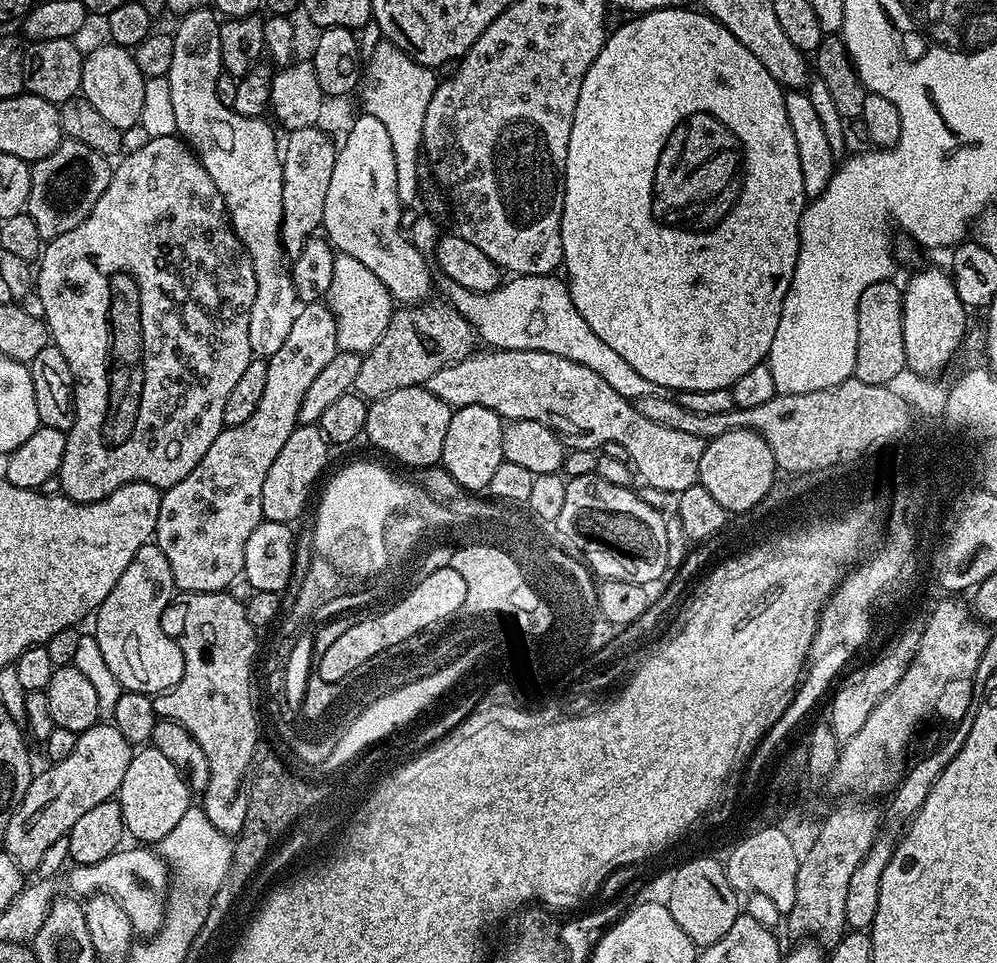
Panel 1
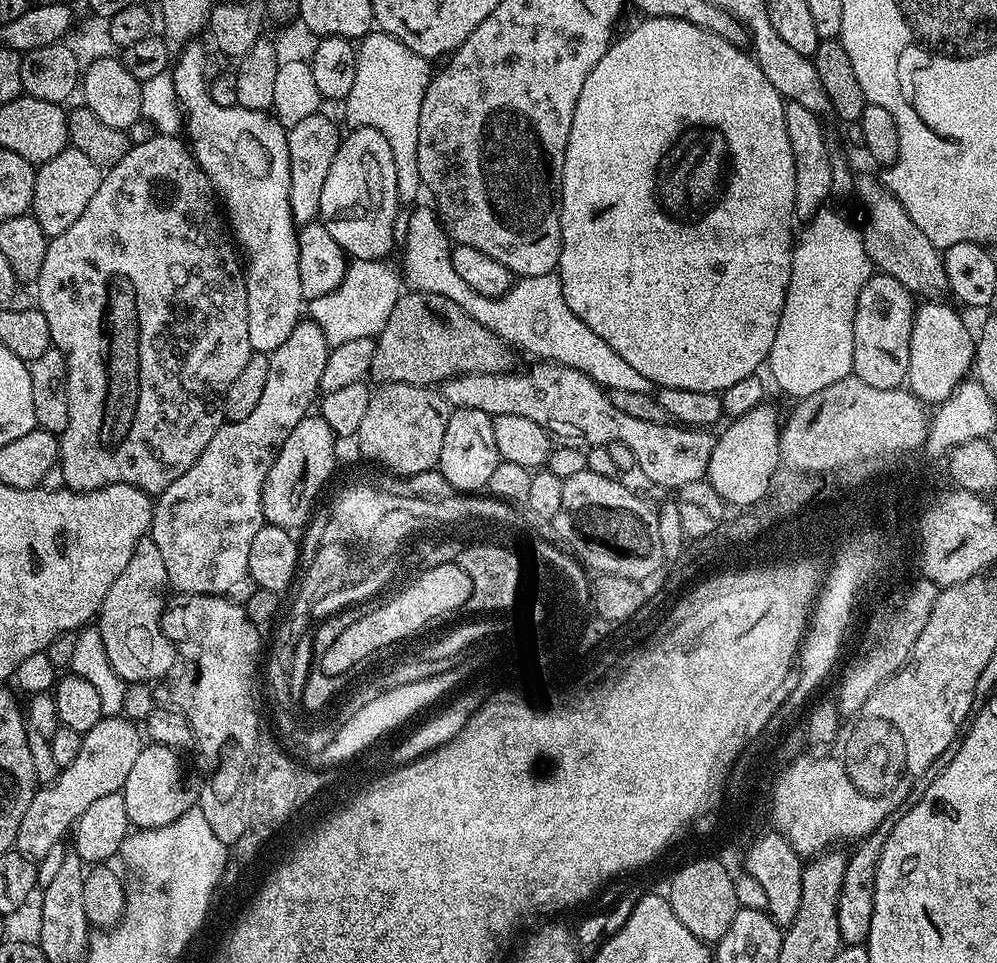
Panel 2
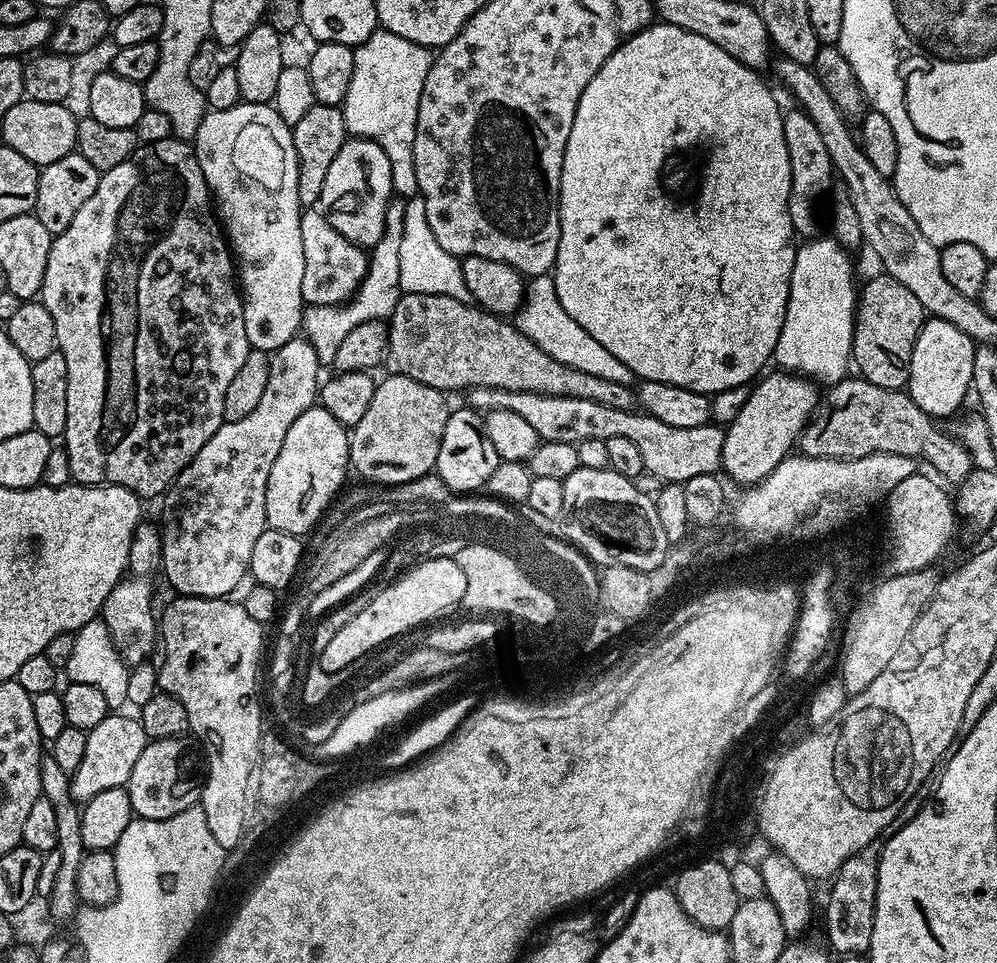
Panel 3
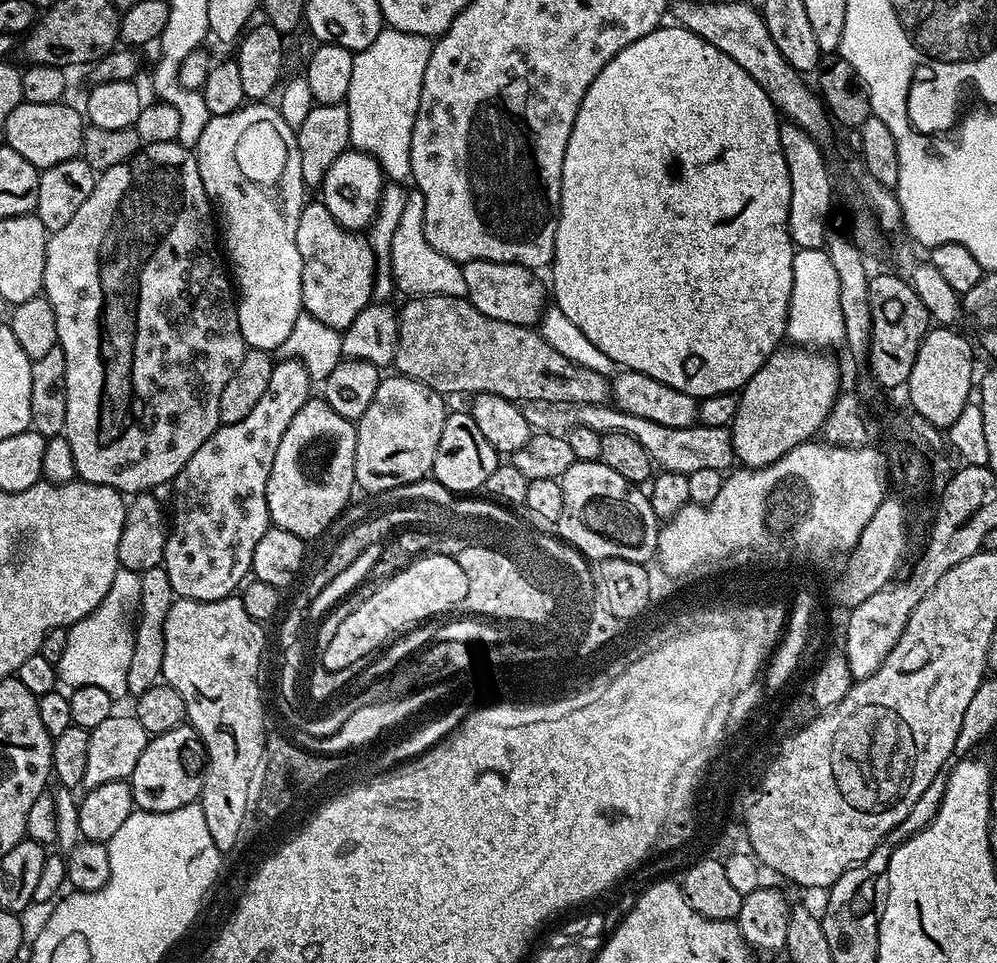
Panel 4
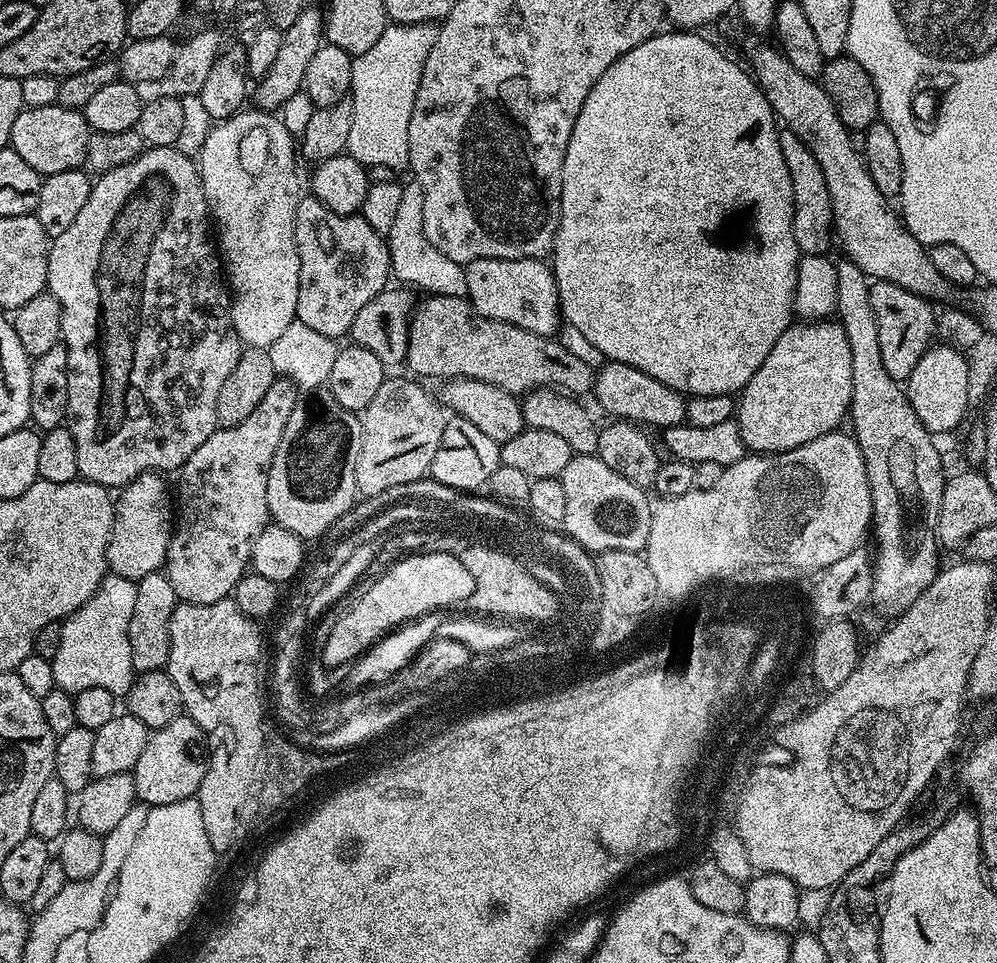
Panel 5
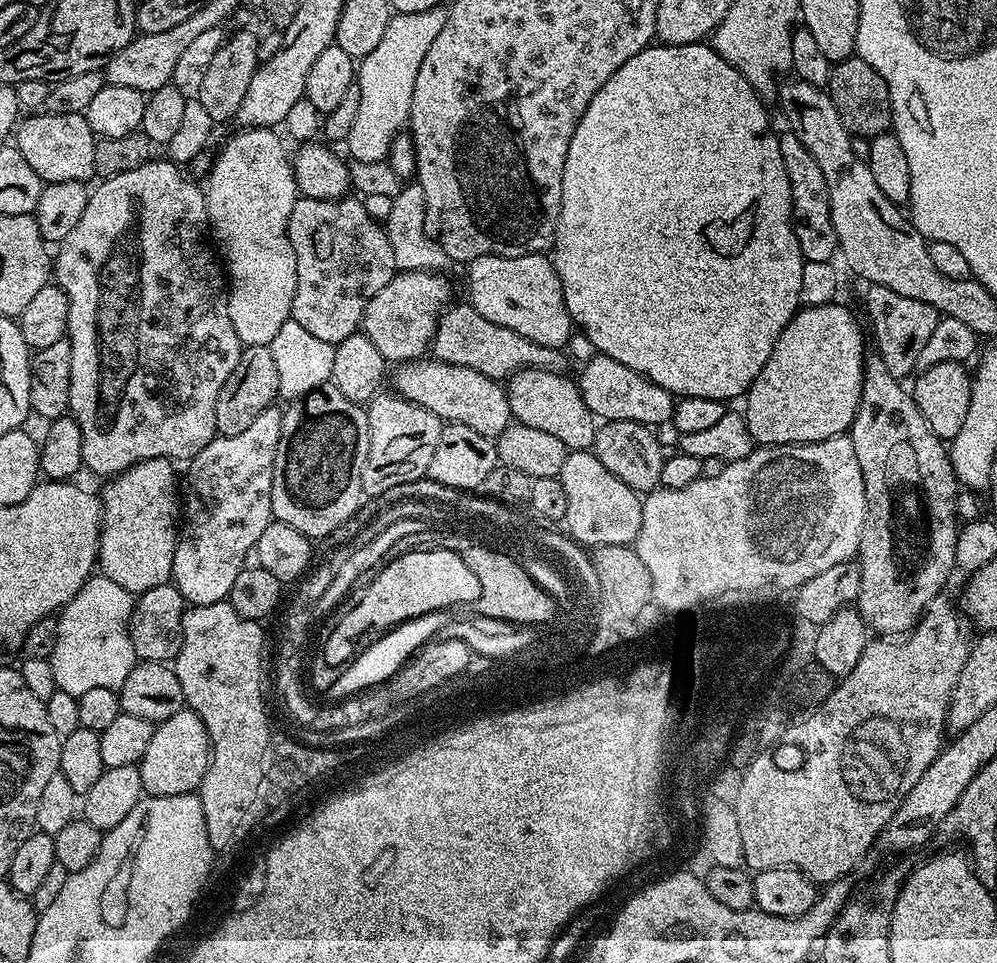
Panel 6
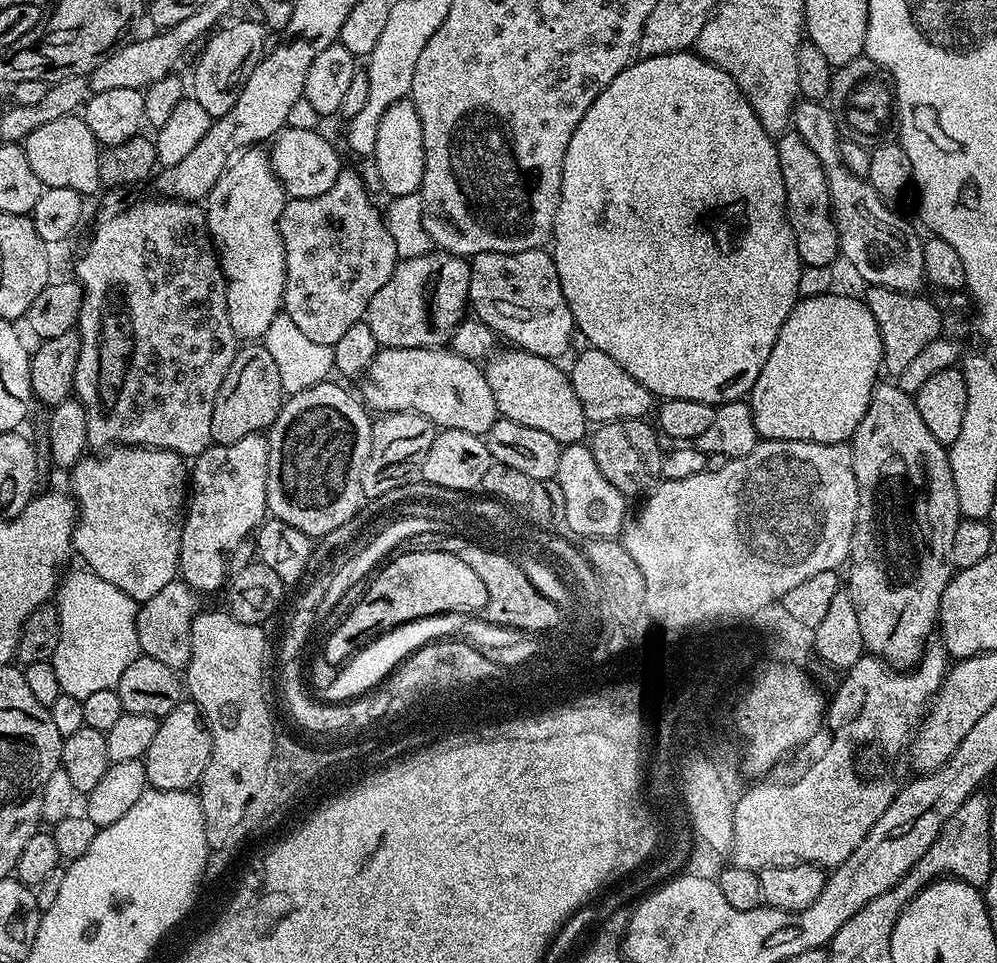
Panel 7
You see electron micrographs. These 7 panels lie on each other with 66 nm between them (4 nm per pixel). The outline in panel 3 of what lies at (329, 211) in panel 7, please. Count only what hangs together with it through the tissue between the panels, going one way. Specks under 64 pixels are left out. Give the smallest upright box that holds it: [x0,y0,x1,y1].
[300,210,369,305]

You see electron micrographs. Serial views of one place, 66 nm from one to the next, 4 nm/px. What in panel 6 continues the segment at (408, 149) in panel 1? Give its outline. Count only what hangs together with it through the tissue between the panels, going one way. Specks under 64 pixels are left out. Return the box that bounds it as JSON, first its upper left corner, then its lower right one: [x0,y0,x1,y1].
[346,7,447,164]

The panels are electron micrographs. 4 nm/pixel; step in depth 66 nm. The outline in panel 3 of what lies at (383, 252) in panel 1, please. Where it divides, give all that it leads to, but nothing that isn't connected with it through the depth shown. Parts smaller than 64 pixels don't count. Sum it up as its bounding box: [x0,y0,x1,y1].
[319,138,394,250]

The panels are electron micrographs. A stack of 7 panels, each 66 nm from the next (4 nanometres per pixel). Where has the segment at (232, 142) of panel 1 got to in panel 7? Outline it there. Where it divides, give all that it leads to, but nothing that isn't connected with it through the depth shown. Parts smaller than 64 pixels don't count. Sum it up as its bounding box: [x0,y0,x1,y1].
[206,146,286,342]

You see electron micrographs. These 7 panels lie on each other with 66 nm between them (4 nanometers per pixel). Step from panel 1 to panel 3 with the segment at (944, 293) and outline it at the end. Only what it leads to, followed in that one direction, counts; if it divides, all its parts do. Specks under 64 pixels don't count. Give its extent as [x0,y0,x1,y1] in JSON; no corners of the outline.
[906,319,977,418]

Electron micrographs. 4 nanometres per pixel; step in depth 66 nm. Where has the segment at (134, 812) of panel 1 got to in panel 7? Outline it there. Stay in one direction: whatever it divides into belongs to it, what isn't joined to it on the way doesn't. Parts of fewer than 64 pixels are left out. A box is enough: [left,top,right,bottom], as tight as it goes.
[144,702,212,792]

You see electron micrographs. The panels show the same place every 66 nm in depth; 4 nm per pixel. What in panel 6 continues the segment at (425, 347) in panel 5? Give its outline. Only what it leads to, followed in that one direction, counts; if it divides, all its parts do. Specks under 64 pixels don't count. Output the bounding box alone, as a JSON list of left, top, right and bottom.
[430,302,561,379]

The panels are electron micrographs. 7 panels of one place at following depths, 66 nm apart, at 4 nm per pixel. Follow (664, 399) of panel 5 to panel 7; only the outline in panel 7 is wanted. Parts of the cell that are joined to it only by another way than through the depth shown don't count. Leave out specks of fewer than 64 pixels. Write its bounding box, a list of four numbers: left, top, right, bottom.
[570,346,653,425]

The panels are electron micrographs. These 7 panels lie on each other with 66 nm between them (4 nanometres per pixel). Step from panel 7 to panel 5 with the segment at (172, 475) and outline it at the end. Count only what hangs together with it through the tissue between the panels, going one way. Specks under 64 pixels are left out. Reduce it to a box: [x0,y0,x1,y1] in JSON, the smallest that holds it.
[108,472,174,580]

